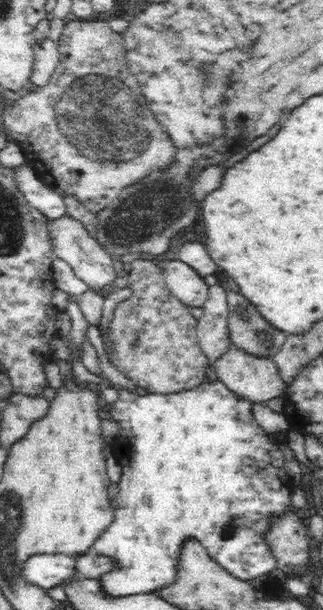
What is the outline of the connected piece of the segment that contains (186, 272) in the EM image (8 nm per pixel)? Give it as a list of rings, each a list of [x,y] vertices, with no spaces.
[[[181,260],[167,261],[162,267],[166,287],[187,307],[202,308],[209,297],[209,286],[191,266]]]

